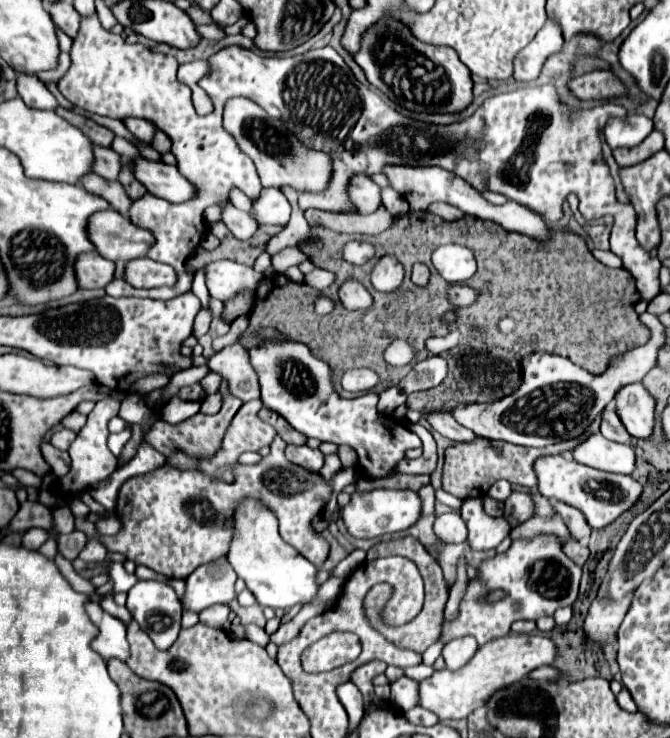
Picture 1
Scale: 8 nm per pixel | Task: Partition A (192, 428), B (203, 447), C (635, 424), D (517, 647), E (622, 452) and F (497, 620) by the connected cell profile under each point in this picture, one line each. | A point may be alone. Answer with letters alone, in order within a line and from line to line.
A B
C
D
E
F

